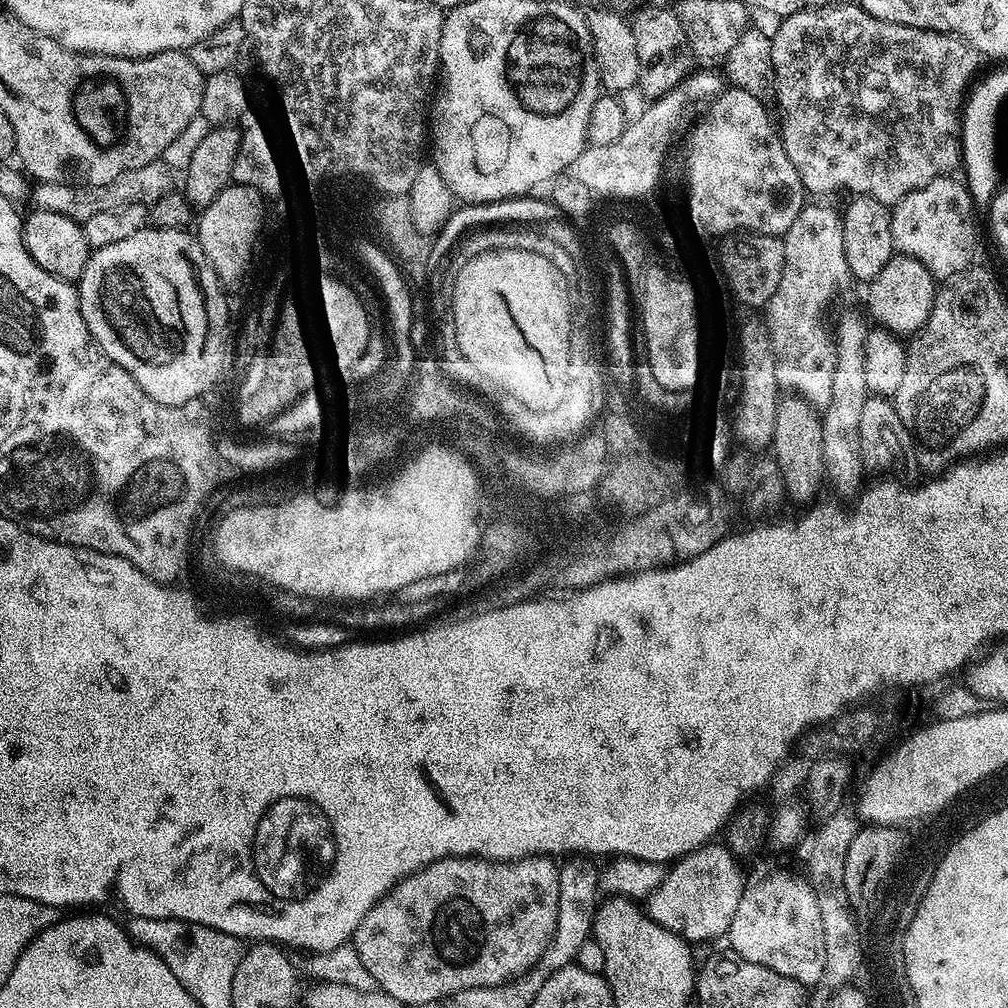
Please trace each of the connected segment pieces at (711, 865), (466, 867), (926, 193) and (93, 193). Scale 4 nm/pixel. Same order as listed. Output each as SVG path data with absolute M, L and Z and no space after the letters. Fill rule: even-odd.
M709 842L681 857L652 893L648 905L652 920L682 935L689 943L727 935L742 894L746 891L741 861L725 843Z
M447 856L444 860L435 860L433 864L427 864L420 871L411 872L403 880L398 881L386 895L378 900L376 905L368 911L366 918L362 918L350 943L356 949L362 966L366 966L366 970L370 970L370 974L374 974L377 989L400 1001L404 1006L408 1006L408 1004L427 1006L430 1002L444 1000L462 990L507 984L520 978L523 972L530 971L539 962L540 956L542 960L547 953L558 922L559 872L557 861L548 856L525 856L523 860L511 862L474 856Z
M939 176L902 198L890 212L893 249L922 262L922 266L926 266L932 277L940 282L948 282L959 276L973 263L972 255L976 252L973 199L960 180L952 179L956 178Z
M163 162L147 164L146 166L138 166L138 170L126 170L126 174L118 174L118 178L114 178L114 182L106 182L102 186L90 186L89 184L46 184L37 183L34 188L34 198L36 194L35 207L41 212L53 212L54 214L62 214L71 220L82 222L86 218L91 218L93 214L102 214L105 210L118 210L122 206L134 206L135 204L153 204L158 202L158 198L162 198L173 187L172 176L173 169L169 168Z

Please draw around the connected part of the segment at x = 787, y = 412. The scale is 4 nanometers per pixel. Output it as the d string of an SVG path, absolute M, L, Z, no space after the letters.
M781 399L777 406L776 425L773 428L771 451L776 451L776 464L780 467L779 479L784 491L800 504L811 505L820 492L820 483L826 480L823 460L822 416L807 399Z

